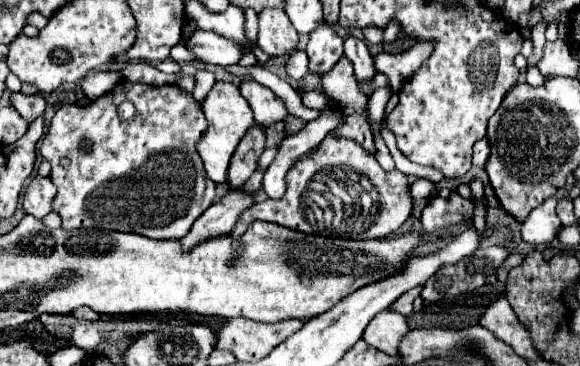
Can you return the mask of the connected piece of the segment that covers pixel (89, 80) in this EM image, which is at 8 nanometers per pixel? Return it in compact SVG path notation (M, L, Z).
M117 71L89 73L89 75L81 81L81 89L87 93L89 99L97 99L97 97L105 95L107 91L111 91L119 79L121 79L121 75L119 75Z

